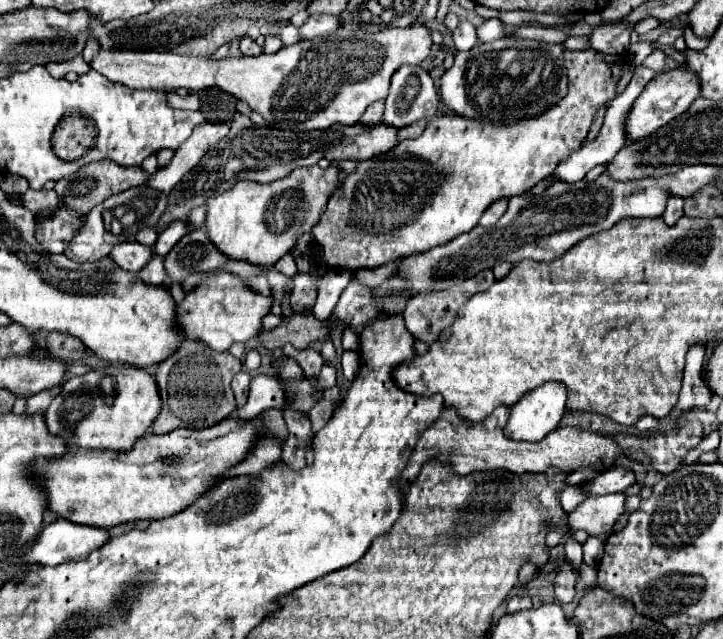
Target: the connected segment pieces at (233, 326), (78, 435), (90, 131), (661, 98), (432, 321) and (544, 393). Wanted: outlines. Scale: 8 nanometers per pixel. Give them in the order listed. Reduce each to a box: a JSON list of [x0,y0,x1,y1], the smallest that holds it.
[[178,272,272,352],[46,364,162,450],[52,114,96,160],[628,66,700,140],[404,268,494,344],[506,382,568,442]]

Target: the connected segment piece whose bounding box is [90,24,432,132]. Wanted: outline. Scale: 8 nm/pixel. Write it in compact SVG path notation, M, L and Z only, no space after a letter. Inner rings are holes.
M412 24L412 26L406 26L406 28L386 28L382 32L366 32L366 30L354 30L348 38L344 40L338 40L338 32L336 34L330 34L328 38L312 38L312 40L302 40L294 46L284 46L280 48L276 54L258 54L258 56L240 56L240 58L220 58L220 60L214 60L210 56L192 56L192 54L174 54L174 52L132 52L132 50L126 50L126 52L118 52L118 50L100 50L100 54L90 62L90 66L100 72L102 76L106 76L110 82L120 82L124 86L130 86L130 88L138 88L138 90L160 90L160 92L172 92L172 90L178 90L178 88L188 88L190 92L198 92L198 90L204 90L204 88L210 88L210 86L220 86L222 90L234 94L238 100L244 100L250 104L250 108L258 114L262 114L270 124L274 126L280 126L282 122L300 122L304 124L306 122L306 132L310 130L322 130L322 128L328 128L332 124L356 124L360 120L360 116L364 114L364 110L376 102L376 100L384 100L388 96L388 88L390 88L390 78L392 74L396 72L396 68L400 68L402 64L420 64L422 60L426 60L430 56L430 48L432 48L432 30L426 26L426 24Z

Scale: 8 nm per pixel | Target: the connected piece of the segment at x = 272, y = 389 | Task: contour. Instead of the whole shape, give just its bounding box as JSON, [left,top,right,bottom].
[236,374,284,420]

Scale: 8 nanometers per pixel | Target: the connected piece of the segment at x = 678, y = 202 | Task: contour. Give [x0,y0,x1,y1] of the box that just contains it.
[662,196,684,224]

